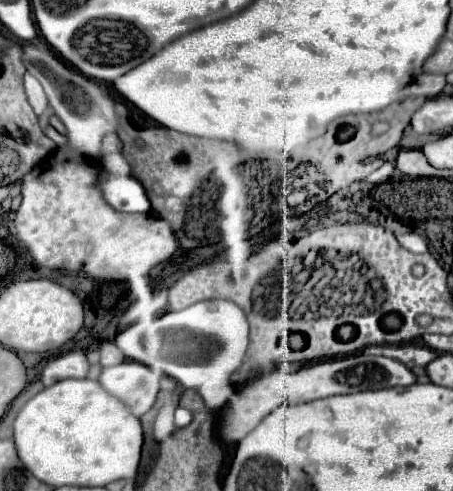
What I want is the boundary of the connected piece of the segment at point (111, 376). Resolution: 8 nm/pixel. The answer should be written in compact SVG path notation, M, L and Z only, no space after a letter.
M124 361L114 367L104 367L98 381L138 419L152 409L160 391L160 377L152 369L136 361Z

